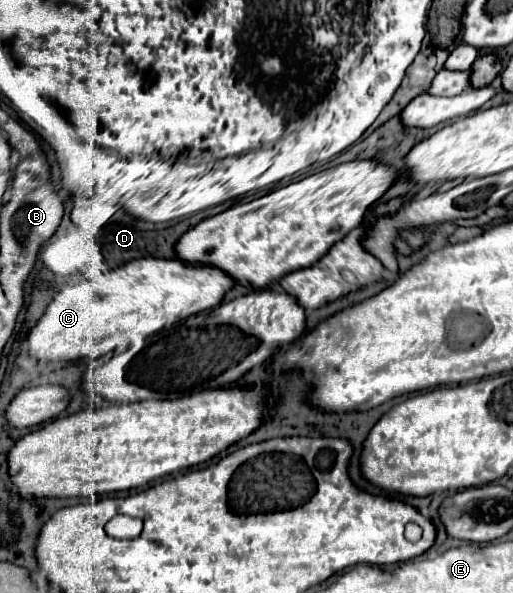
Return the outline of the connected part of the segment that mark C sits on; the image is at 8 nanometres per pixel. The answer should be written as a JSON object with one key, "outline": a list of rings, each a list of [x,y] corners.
{"outline":[[[140,257],[124,263],[122,267],[112,269],[100,281],[82,281],[72,287],[62,287],[52,303],[48,305],[46,313],[40,319],[40,327],[36,325],[28,335],[28,351],[32,357],[42,361],[72,361],[80,357],[98,359],[106,353],[118,351],[130,345],[136,337],[148,337],[158,331],[171,329],[174,323],[202,313],[206,309],[214,309],[222,303],[224,295],[236,283],[228,273],[218,267],[182,261],[182,259],[162,259],[162,257]]]}

